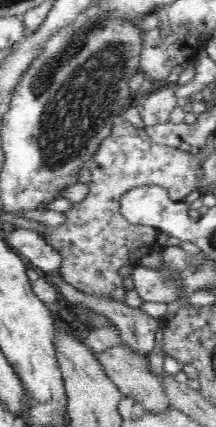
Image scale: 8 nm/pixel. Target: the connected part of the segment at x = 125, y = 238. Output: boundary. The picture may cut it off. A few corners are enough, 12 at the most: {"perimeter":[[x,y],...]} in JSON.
{"perimeter":[[114,122],[88,196],[39,234],[78,292],[125,303],[158,232],[120,212],[130,188],[199,189],[200,153]]}

